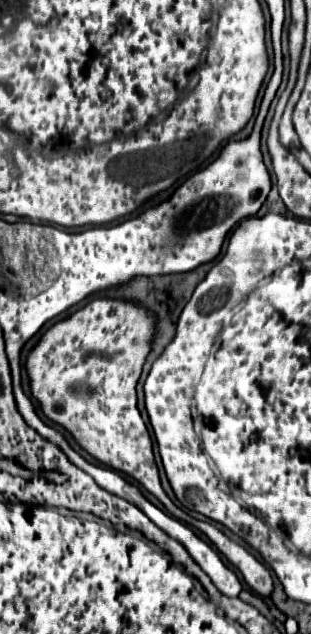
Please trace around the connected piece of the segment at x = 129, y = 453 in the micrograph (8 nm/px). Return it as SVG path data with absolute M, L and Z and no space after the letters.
M94 299L72 317L50 327L28 355L26 369L30 375L32 395L40 401L46 417L66 427L82 449L104 465L110 465L116 471L136 479L144 489L158 497L170 515L200 529L216 545L216 549L240 569L244 581L256 593L268 597L272 593L272 577L266 565L262 565L212 523L188 517L170 501L160 485L150 433L136 407L136 383L140 379L146 353L150 353L152 337L154 315L146 309L124 301Z

